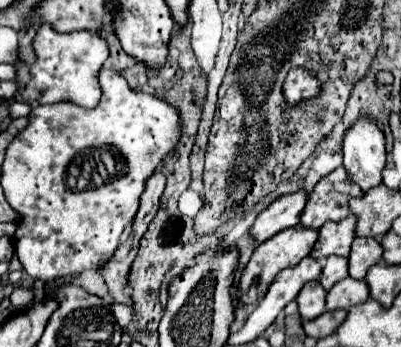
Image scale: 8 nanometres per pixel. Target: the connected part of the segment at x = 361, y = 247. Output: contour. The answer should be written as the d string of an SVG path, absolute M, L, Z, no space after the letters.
M355 238L349 254L349 276L363 280L367 268L381 260L381 244L375 238Z

